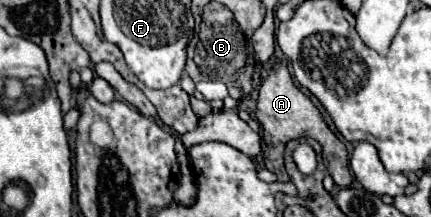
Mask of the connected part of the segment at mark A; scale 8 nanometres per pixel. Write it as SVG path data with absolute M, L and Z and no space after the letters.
M276 63L272 67L270 75L260 85L256 119L262 125L262 133L264 133L264 143L266 143L264 159L266 159L266 167L270 171L274 171L280 181L288 181L288 173L284 171L284 165L282 165L286 143L292 141L292 139L298 139L298 137L312 137L312 139L316 139L322 145L324 163L326 163L326 169L332 175L334 183L338 187L348 187L352 183L352 175L350 175L350 169L348 169L348 153L346 153L344 143L328 129L326 121L322 119L320 111L314 107L310 97L304 95L294 85L288 69L284 65L280 65L280 63Z

